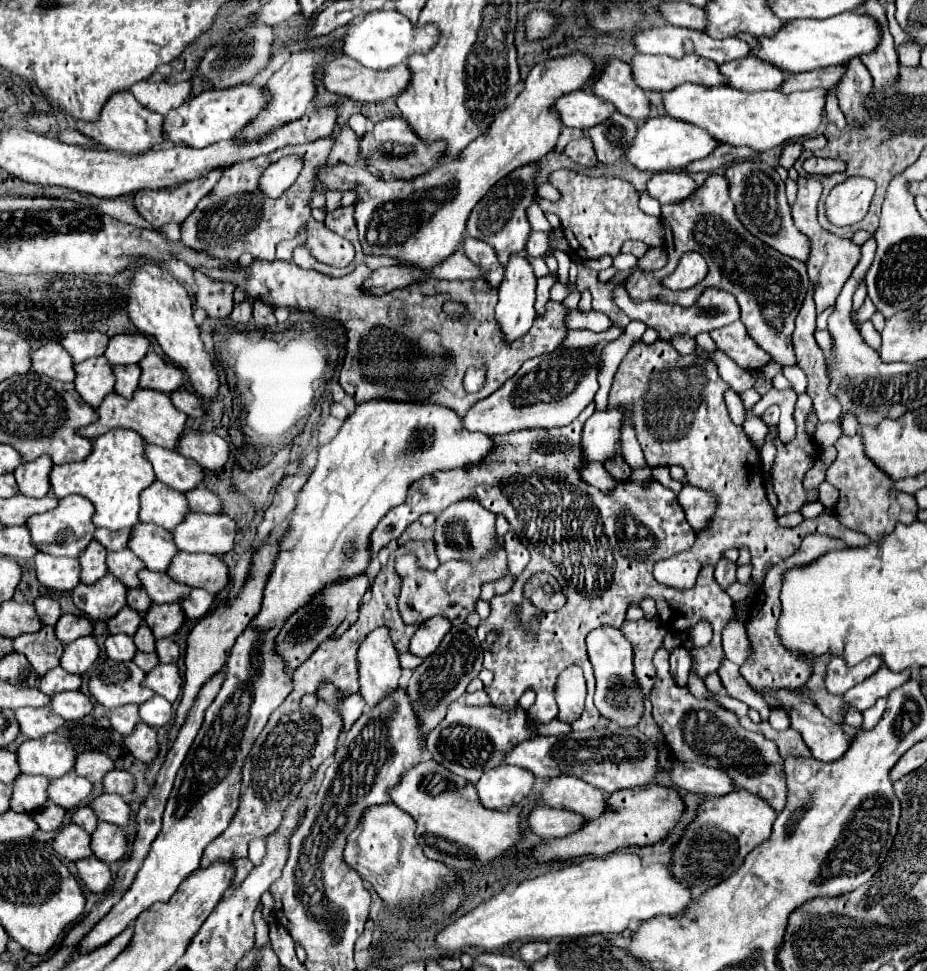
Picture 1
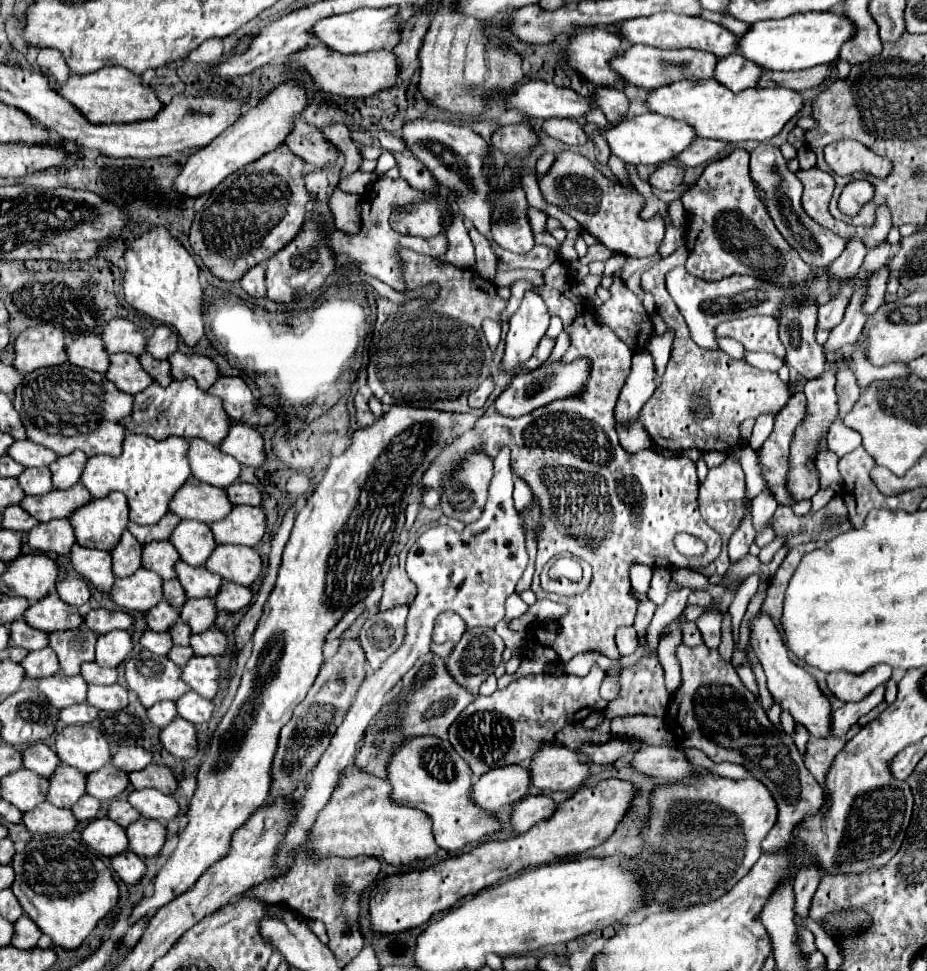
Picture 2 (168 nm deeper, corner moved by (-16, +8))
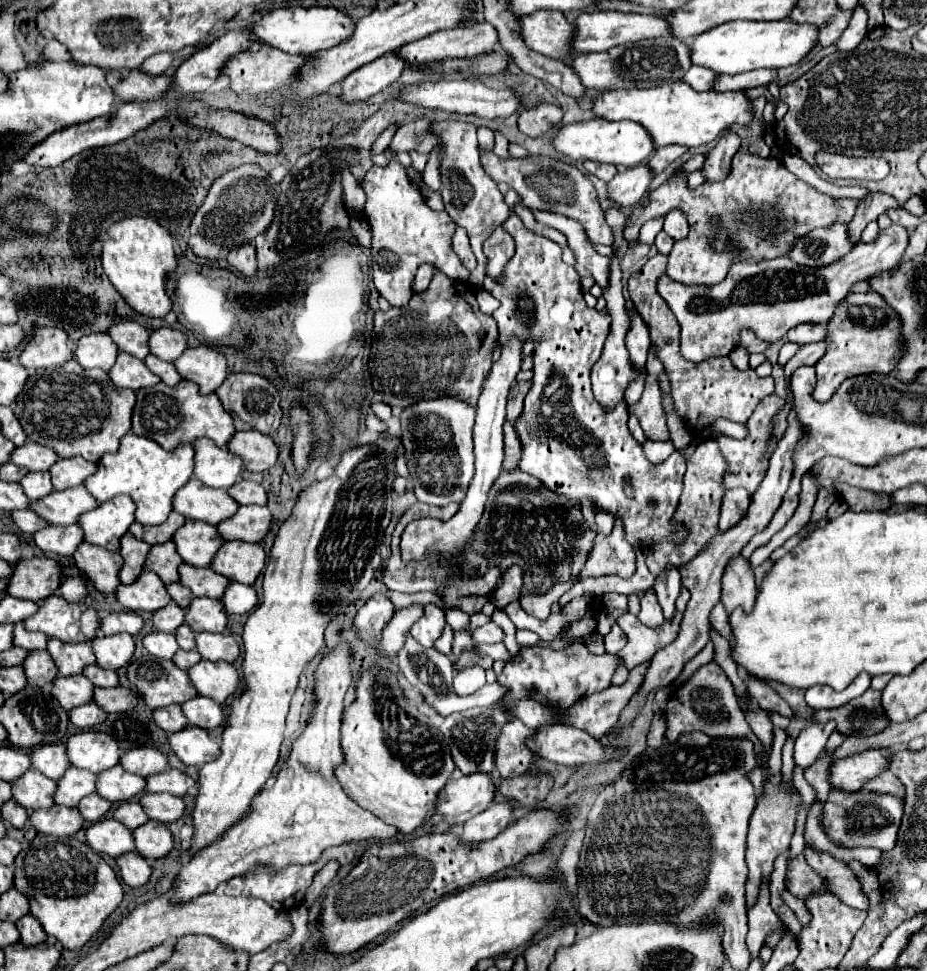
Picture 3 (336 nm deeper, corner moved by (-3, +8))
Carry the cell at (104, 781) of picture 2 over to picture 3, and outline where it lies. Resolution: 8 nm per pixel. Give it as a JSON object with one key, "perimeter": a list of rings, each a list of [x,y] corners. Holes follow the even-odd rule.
{"perimeter":[[[117,765],[115,769],[109,769],[107,773],[99,775],[97,793],[111,803],[123,803],[131,801],[133,797],[139,797],[145,791],[145,785],[145,777],[127,773],[121,765]]]}

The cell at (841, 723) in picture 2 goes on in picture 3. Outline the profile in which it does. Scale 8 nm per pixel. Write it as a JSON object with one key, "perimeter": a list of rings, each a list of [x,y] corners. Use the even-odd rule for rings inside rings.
{"perimeter":[[[831,721],[823,723],[823,725],[815,725],[815,723],[807,725],[795,741],[795,753],[793,753],[795,767],[807,769],[811,763],[815,763],[815,759],[821,755],[827,739],[831,735],[827,731],[833,731],[833,729],[835,729],[835,725],[831,725]]]}

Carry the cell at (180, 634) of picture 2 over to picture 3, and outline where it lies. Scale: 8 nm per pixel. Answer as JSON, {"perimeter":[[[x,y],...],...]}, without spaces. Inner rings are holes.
{"perimeter":[[[183,623],[183,625],[177,629],[175,637],[177,637],[179,647],[181,647],[183,651],[191,651],[191,649],[195,649],[195,631],[191,631],[189,625]]]}

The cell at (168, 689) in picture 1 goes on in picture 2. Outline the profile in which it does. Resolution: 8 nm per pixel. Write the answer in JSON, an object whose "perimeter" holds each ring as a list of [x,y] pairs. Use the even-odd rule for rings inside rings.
{"perimeter":[[[192,657],[184,667],[180,679],[204,699],[212,699],[222,687],[224,673],[218,669],[214,657]]]}

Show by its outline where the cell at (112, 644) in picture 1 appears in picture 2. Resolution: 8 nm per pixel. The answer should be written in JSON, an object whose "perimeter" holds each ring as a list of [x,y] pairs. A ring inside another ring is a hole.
{"perimeter":[[[146,629],[140,637],[140,645],[156,655],[166,655],[172,647],[172,641],[168,641],[168,633],[156,633]]]}

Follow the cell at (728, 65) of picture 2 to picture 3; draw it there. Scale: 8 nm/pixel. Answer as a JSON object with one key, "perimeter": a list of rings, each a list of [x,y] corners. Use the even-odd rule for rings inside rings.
{"perimeter":[[[693,65],[681,79],[683,83],[687,83],[689,87],[693,87],[695,91],[709,91],[713,81],[715,81],[715,73],[707,73],[707,69],[699,69],[697,65]]]}

